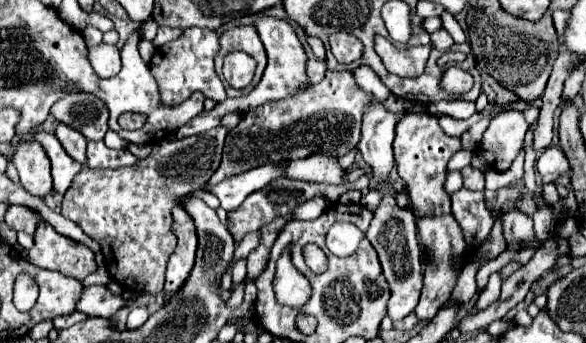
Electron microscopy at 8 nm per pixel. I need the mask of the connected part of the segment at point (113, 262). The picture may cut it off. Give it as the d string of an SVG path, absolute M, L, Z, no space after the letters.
M219 126L177 142L163 140L155 144L153 152L139 164L117 169L83 166L75 176L63 196L61 214L101 244L107 270L123 288L143 294L159 294L163 290L165 266L177 246L177 238L171 232L175 196L183 194L181 184L201 184L203 188L209 182L221 164L227 134L229 128Z

